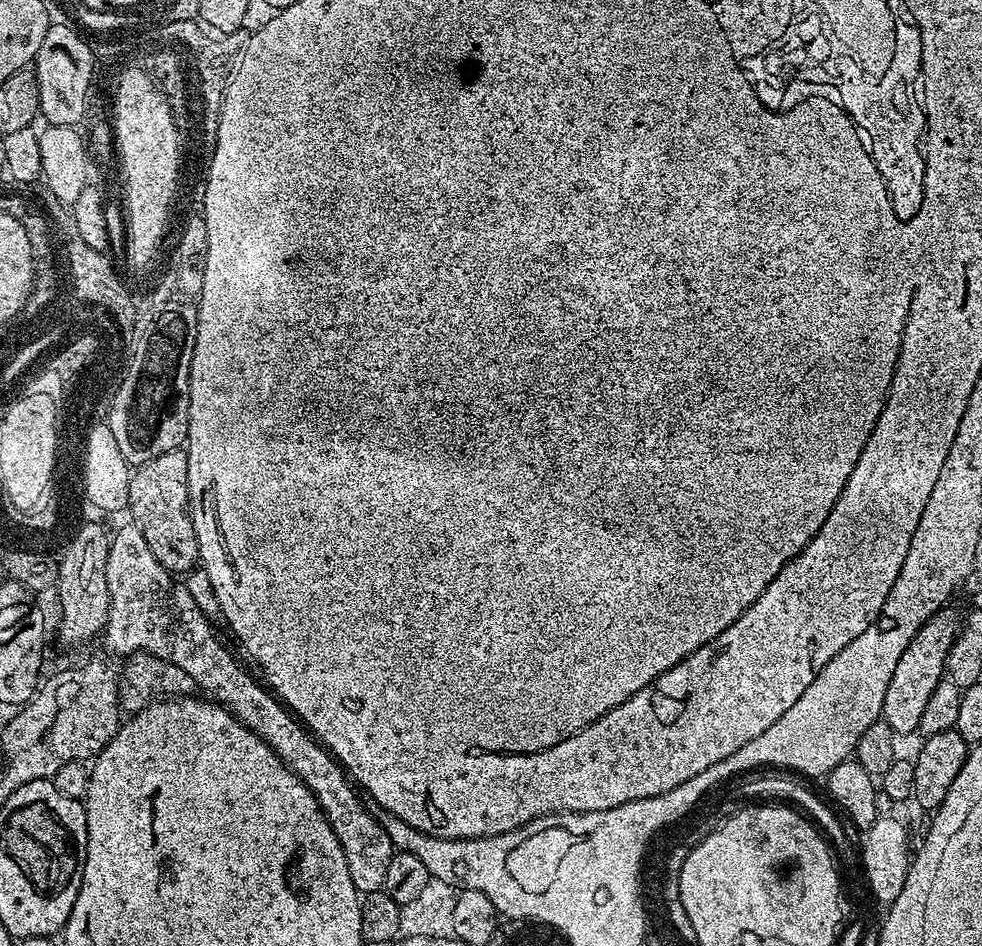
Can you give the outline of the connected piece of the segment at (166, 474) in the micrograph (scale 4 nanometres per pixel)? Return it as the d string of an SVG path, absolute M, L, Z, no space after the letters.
M183 447L166 450L158 458L139 465L129 475L130 498L127 511L132 512L131 523L142 530L154 558L162 562L167 572L187 574L197 567L200 551L192 525L192 511L188 508L188 453Z

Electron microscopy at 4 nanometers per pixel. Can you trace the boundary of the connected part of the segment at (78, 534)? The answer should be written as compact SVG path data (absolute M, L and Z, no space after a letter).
M90 522L83 531L73 531L70 538L72 541L64 548L67 559L64 559L61 572L64 620L61 622L58 637L64 644L84 644L91 636L99 637L108 624L110 590L106 586L106 558L110 532L97 522Z

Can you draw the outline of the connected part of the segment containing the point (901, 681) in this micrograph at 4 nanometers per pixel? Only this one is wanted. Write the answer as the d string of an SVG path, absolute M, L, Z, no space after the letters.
M952 606L939 608L924 623L922 630L918 630L918 634L910 638L910 646L902 650L902 658L898 658L898 666L894 666L894 675L890 677L890 686L886 686L882 713L882 719L901 737L919 729L926 702L930 699L930 694L934 694L934 686L938 686L938 682L945 679L946 654L950 654L950 646L960 628L961 619L961 613L956 613Z

